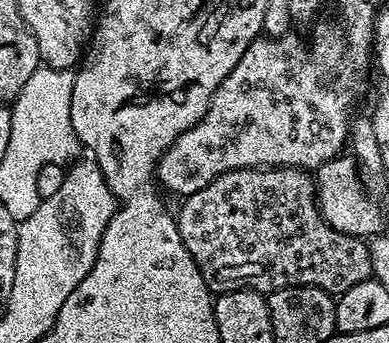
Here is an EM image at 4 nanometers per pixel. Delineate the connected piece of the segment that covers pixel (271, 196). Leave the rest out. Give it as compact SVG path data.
M249 167L248 169L236 169L216 177L216 181L204 185L204 189L185 196L181 203L182 208L176 211L180 241L184 245L184 249L188 249L192 261L196 261L196 265L202 271L204 281L210 286L211 292L221 293L233 288L235 291L249 289L269 293L271 291L279 291L285 287L319 287L322 291L328 291L331 295L337 297L342 295L344 291L352 289L352 285L371 278L373 263L370 260L370 249L367 240L357 235L340 233L336 229L332 229L332 225L328 225L324 221L324 217L318 211L316 183L309 170L300 167Z

